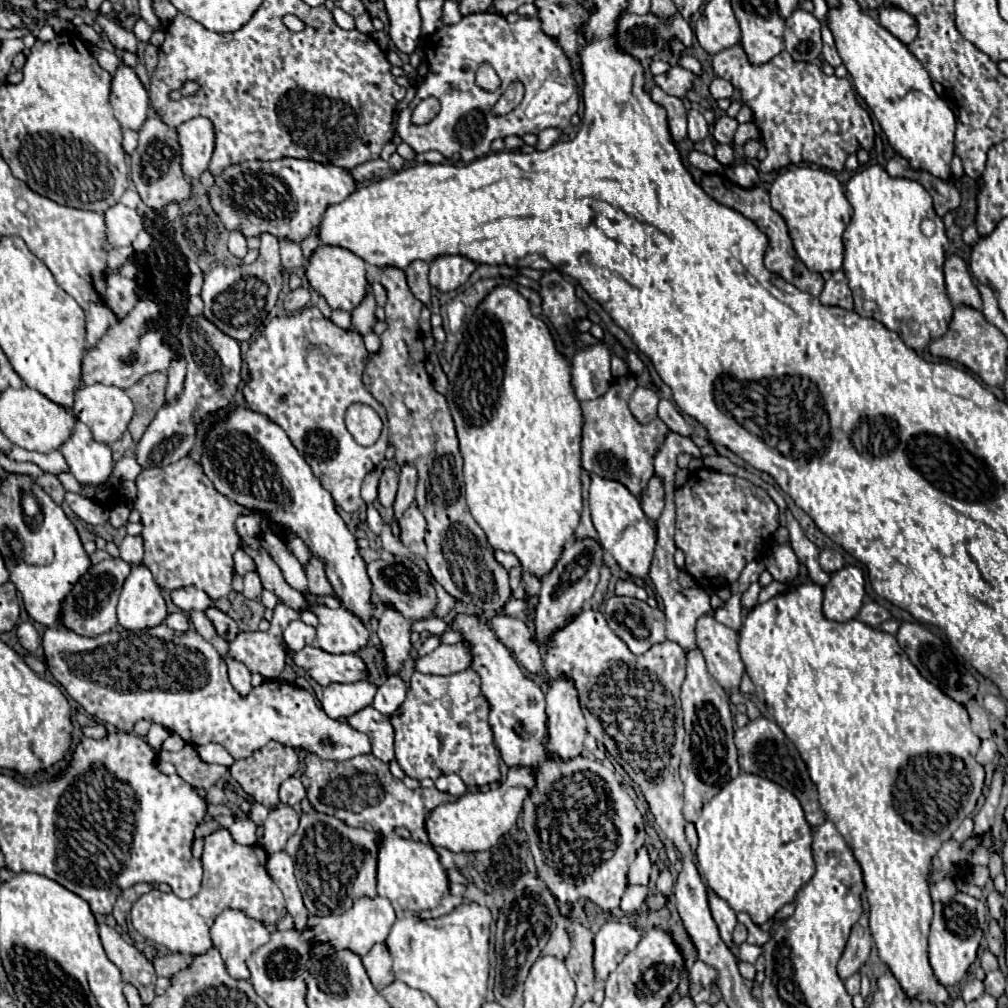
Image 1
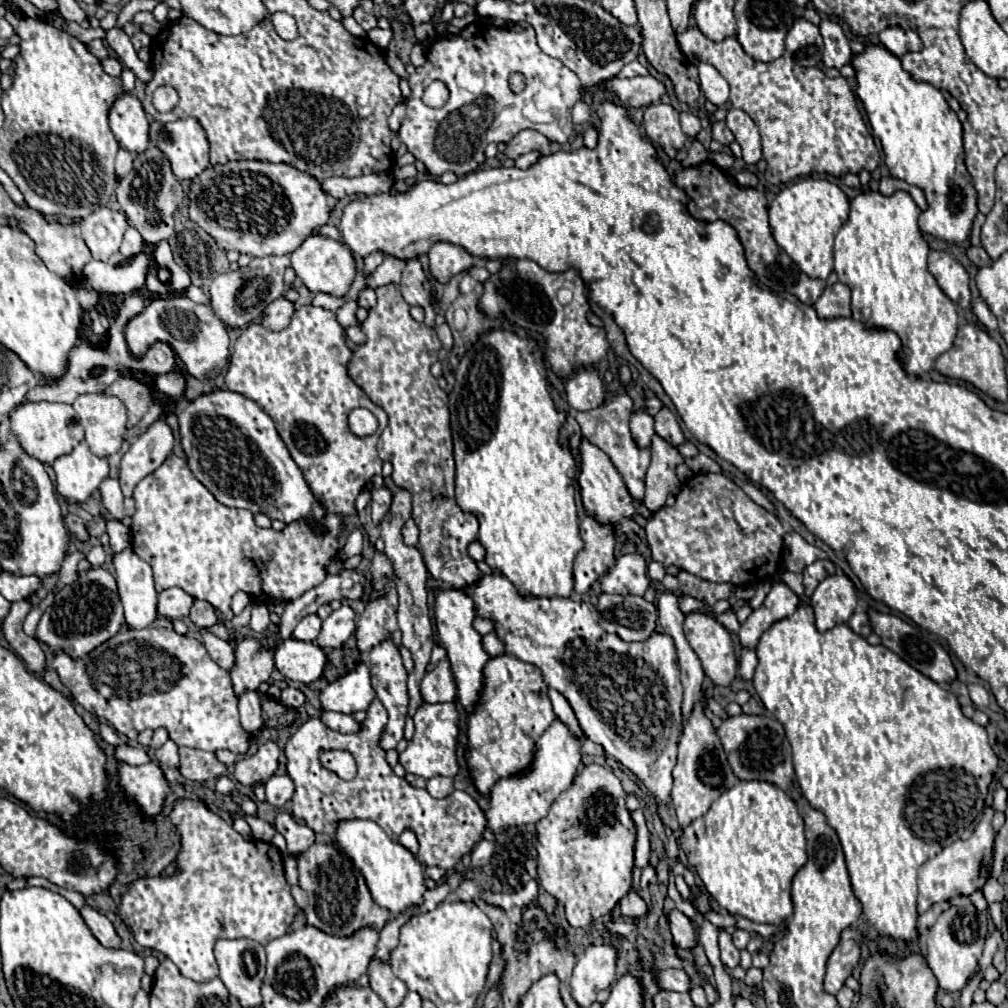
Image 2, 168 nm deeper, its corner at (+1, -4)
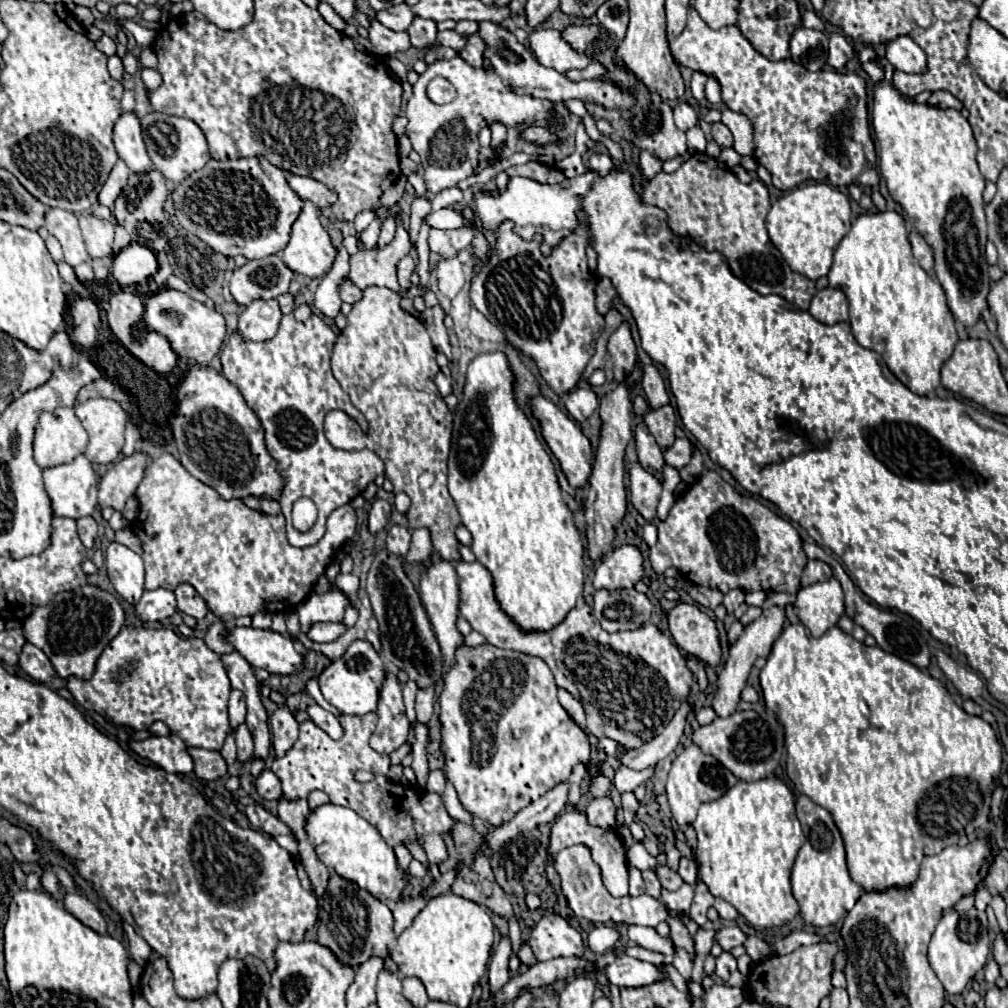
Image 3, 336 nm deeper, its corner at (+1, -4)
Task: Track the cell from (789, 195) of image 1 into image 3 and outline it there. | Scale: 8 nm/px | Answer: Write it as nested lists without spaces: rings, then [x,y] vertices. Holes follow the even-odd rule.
[[[808,182],[790,190],[776,204],[772,204],[766,228],[772,244],[780,250],[788,266],[810,280],[818,280],[828,274],[834,250],[850,230],[850,220],[850,202],[840,190],[824,182]]]

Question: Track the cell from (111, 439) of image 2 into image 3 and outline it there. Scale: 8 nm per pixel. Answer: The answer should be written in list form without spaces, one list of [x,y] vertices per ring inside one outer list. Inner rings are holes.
[[[94,398],[74,406],[78,420],[86,428],[90,442],[84,456],[92,464],[110,464],[118,458],[124,446],[124,428],[128,414],[116,400]]]

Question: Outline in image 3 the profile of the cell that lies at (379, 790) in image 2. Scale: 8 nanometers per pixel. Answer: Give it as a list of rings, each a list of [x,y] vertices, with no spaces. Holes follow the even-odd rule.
[[[374,712],[364,716],[340,714],[338,720],[344,728],[344,736],[340,740],[332,740],[322,728],[312,724],[312,720],[306,720],[300,724],[300,738],[296,740],[296,744],[282,758],[274,758],[270,770],[280,778],[284,796],[288,800],[296,800],[308,798],[312,790],[322,790],[330,796],[332,804],[348,806],[364,820],[368,820],[380,832],[388,846],[396,846],[420,836],[424,838],[424,850],[428,854],[428,860],[434,864],[444,862],[448,858],[448,850],[442,834],[450,832],[452,818],[446,812],[442,798],[434,792],[426,792],[420,788],[392,784],[386,778],[386,772],[390,768],[388,754],[378,754],[368,744],[376,724]],[[356,770],[372,772],[374,780],[366,784],[358,782],[354,778]]]

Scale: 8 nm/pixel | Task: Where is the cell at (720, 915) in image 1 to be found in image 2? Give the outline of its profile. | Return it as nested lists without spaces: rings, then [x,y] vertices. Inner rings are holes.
[[[720,928],[720,938],[718,938],[718,944],[720,944],[720,958],[724,962],[726,968],[736,968],[738,962],[740,962],[740,950],[732,944],[732,936]]]

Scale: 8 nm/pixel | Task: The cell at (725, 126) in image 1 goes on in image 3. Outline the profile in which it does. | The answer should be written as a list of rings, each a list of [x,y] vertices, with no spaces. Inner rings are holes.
[[[716,122],[712,124],[712,138],[722,146],[722,148],[730,148],[734,142],[732,142],[732,132],[722,124],[722,122]]]

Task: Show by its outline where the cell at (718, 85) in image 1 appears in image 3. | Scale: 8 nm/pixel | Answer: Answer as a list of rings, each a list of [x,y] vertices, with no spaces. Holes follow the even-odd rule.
[[[708,76],[708,82],[706,82],[706,98],[712,104],[718,104],[720,102],[720,84],[712,76]]]

